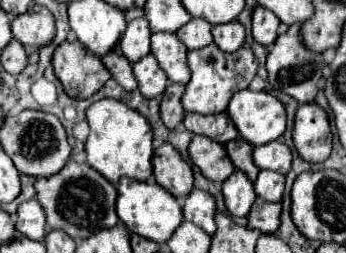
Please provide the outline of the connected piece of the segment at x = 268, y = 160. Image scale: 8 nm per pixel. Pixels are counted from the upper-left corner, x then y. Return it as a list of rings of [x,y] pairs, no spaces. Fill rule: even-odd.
[[[270,141],[268,145],[254,147],[254,163],[260,169],[270,169],[286,175],[292,165],[292,151],[284,141]]]

